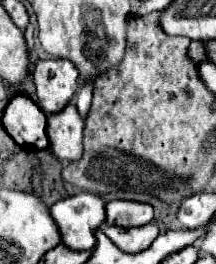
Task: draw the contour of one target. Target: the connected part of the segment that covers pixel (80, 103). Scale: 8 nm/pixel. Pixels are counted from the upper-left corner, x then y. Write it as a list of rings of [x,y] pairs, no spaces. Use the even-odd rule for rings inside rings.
[[[83,83],[81,89],[79,89],[79,93],[77,93],[77,99],[75,99],[75,107],[77,107],[77,111],[79,111],[83,117],[87,115],[89,105],[91,105],[91,91],[93,91],[91,83]]]

